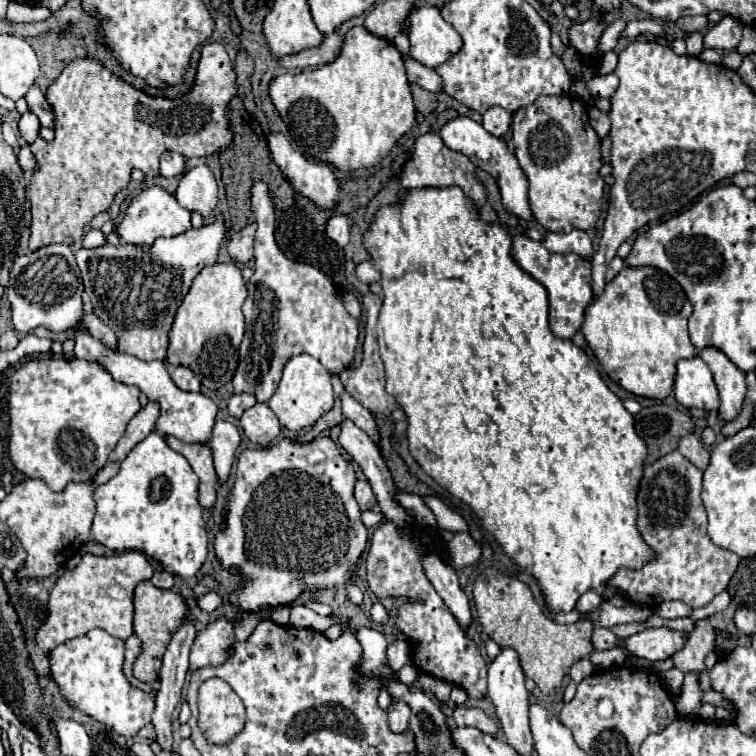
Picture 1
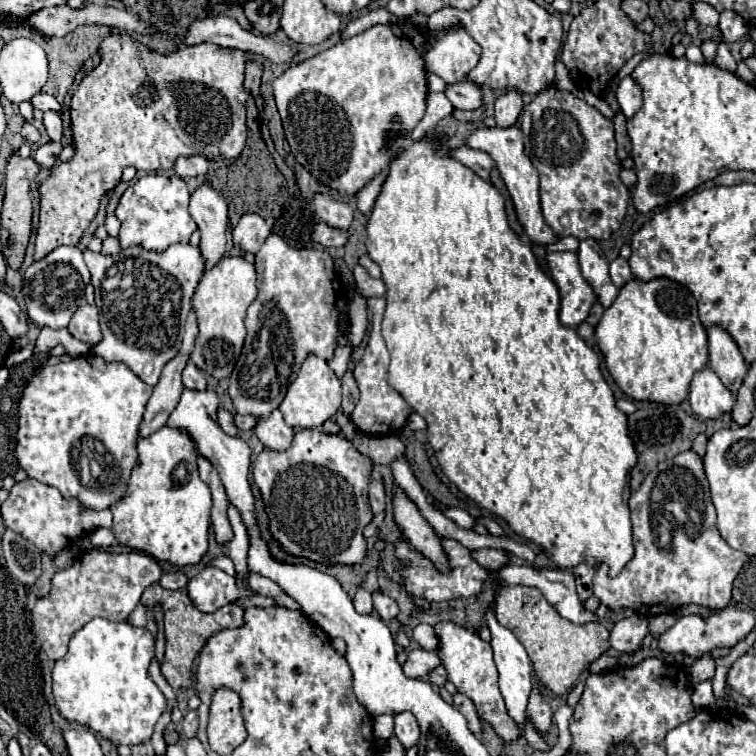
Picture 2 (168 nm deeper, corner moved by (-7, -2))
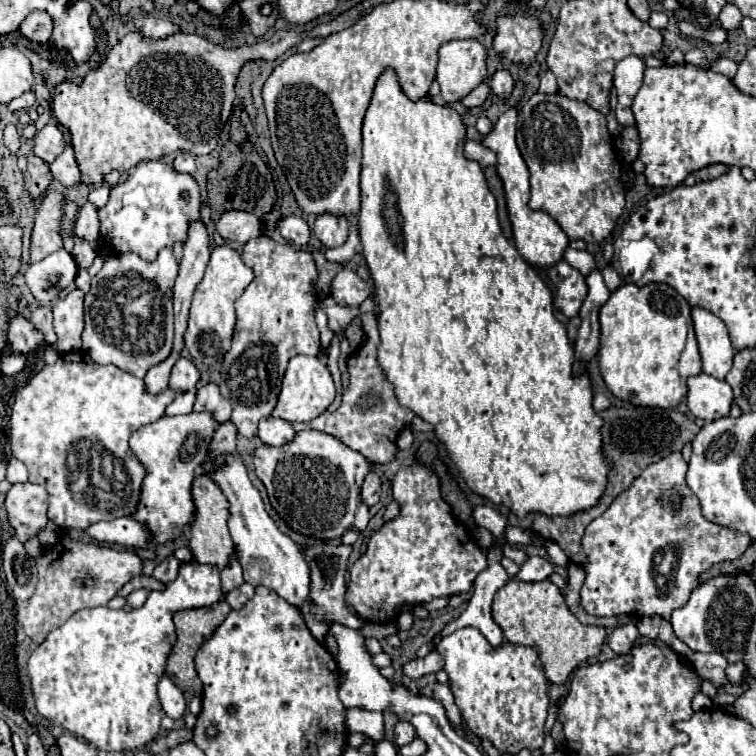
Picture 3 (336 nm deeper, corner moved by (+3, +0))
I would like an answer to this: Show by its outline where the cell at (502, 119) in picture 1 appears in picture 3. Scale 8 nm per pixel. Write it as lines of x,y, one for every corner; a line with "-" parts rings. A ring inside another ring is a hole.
496,71
494,77
492,77
492,83
490,83
490,91
496,99
508,99
512,95
512,89
514,89
514,79
508,71

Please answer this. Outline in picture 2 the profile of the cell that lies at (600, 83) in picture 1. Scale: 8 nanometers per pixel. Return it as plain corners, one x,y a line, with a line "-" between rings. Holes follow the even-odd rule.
632,75
620,81
616,97
618,97
618,103
626,119
630,119
642,107
642,87
632,79

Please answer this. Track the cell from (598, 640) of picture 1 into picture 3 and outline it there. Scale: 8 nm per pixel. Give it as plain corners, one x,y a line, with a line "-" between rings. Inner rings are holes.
626,623
626,625
616,625
614,629
610,629
610,637
608,637
608,645
612,651
616,651
618,655
624,655
632,649
634,641
638,637
638,629
634,623

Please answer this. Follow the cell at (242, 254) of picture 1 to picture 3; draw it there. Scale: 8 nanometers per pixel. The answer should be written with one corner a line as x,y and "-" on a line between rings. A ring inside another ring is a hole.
228,211
216,223
216,231
230,243
248,243
254,237
262,235
262,223
254,213
246,211

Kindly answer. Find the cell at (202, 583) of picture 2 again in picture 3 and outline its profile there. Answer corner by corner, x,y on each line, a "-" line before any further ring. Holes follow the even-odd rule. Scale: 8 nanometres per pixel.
184,563
178,577
164,591
152,591
140,609
112,611
108,607
82,609
74,613
62,627
54,629
28,659
28,673
36,699
36,709
54,725
62,725
102,751
138,751
160,731
164,711
158,703
156,683
164,675
164,663
176,641
172,613
182,609
208,607
220,601
220,571
212,565

